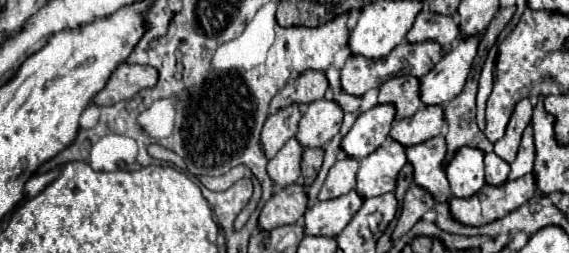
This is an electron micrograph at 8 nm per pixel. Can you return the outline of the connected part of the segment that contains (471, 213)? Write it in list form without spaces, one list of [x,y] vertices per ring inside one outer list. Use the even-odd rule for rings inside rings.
[[[527,173],[515,181],[505,181],[501,187],[485,185],[481,193],[475,193],[469,199],[453,197],[451,211],[463,225],[485,225],[527,203],[535,191],[537,185],[533,181],[533,173]]]

